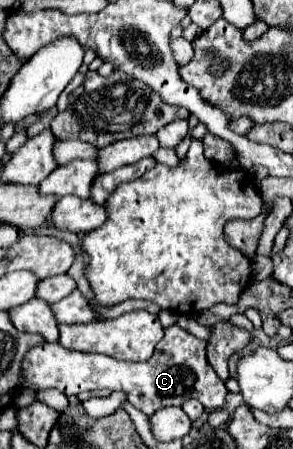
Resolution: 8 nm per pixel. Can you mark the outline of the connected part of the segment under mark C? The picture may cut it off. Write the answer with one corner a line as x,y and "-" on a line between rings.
172,325
166,329
164,339
158,343
154,355
148,361
118,361
110,355
100,353
80,353
66,349
60,343
42,343
26,353
22,361
24,383
34,391
42,389
60,389
66,395
78,395
82,391
110,389
126,393
128,403
136,409
152,415
154,411
168,405
182,405
186,399
198,399
208,411
220,409
226,403
224,381
214,373
212,365
206,359
206,341
194,337
186,329

